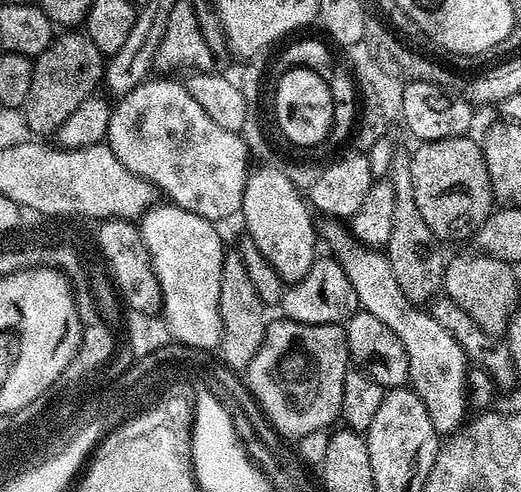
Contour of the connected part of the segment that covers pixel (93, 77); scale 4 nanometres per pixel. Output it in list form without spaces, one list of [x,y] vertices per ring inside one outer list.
[[[68,30],[57,35],[41,56],[35,57],[30,78],[30,94],[24,103],[23,112],[33,137],[51,137],[82,106],[82,102],[93,99],[92,92],[101,87],[104,79],[106,58],[90,42],[87,34],[80,30]]]

